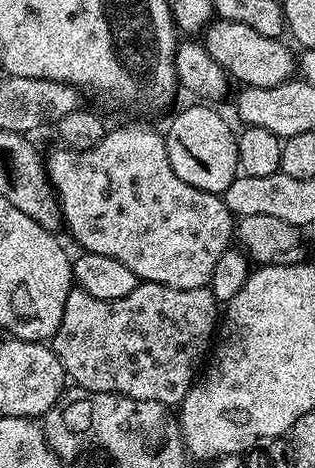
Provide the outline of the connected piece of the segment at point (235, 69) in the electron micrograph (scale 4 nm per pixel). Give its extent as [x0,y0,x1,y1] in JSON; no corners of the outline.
[205,19,297,87]

